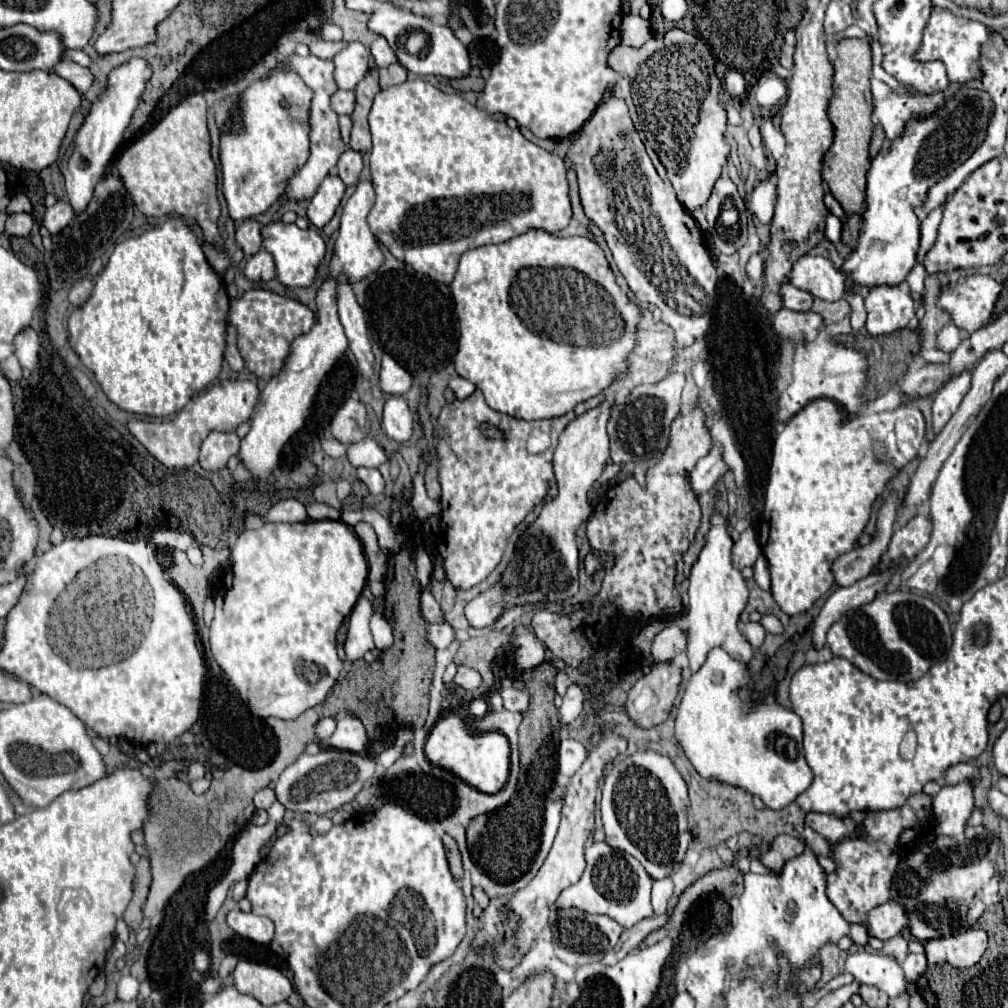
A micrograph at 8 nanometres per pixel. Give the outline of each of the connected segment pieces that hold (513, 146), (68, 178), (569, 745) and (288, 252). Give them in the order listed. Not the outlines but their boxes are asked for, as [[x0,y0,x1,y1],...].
[[367,79,573,285],[61,59,151,215],[557,737,587,777],[263,221,325,287]]

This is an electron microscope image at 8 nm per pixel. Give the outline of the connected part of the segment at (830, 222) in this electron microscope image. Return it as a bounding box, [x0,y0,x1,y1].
[825,213,841,243]

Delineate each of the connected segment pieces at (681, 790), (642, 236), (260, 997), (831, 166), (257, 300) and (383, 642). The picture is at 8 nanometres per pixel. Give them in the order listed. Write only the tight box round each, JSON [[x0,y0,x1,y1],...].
[[601,751,693,879],[567,95,717,351],[233,959,293,1005],[823,39,873,215],[227,289,315,379],[371,613,393,651]]

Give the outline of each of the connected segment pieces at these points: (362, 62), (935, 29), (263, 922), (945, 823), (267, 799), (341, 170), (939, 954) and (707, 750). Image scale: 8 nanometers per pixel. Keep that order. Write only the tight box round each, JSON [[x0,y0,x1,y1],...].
[[335,43,369,89],[915,11,989,83],[227,909,273,945],[933,781,975,837],[253,787,275,809],[337,149,363,187],[925,929,987,969],[675,649,813,809]]

